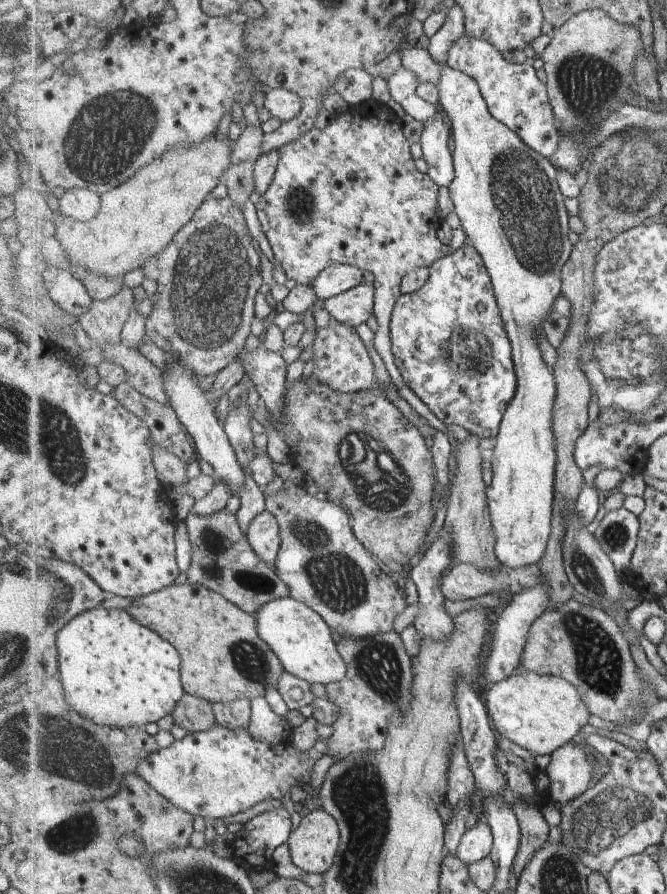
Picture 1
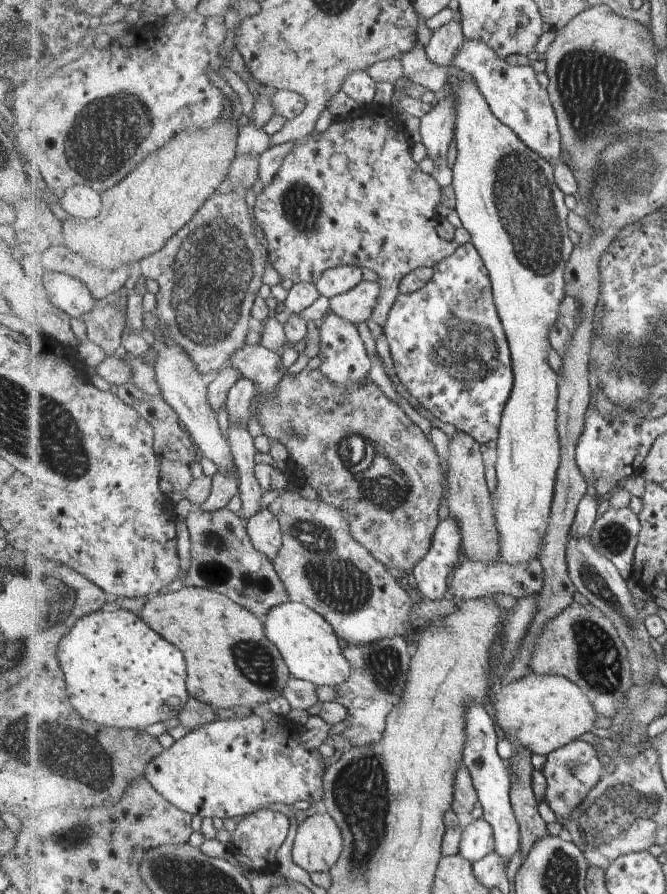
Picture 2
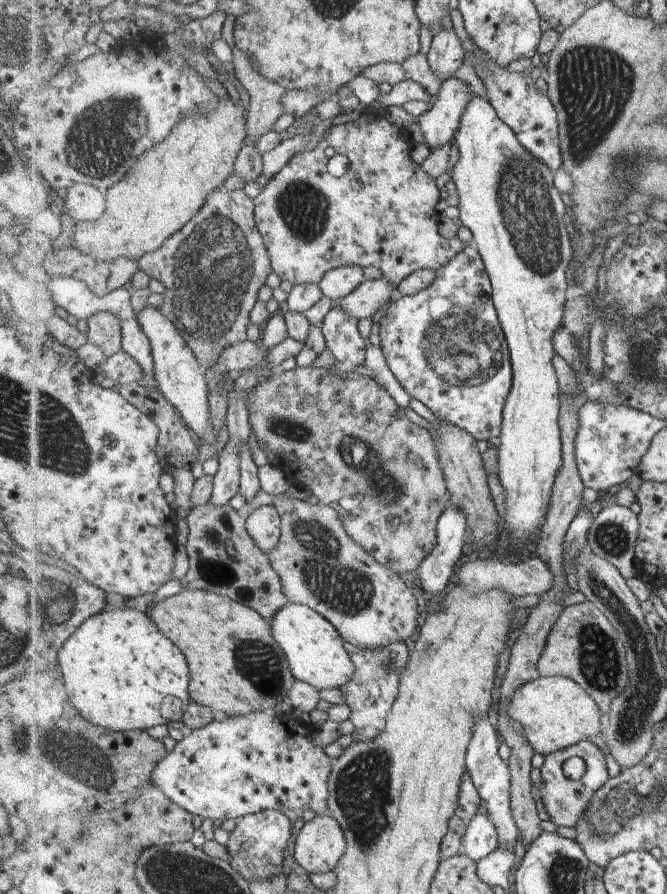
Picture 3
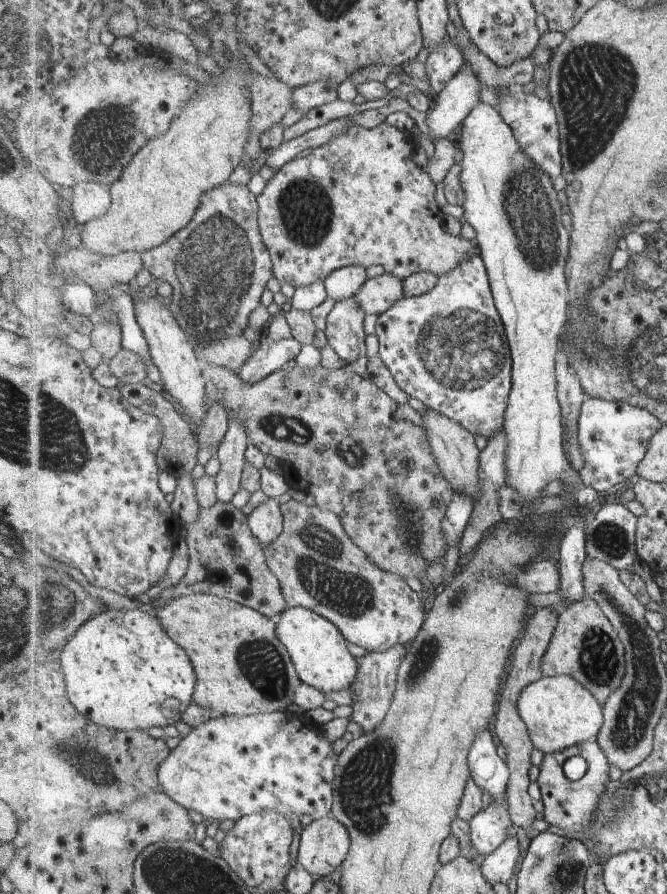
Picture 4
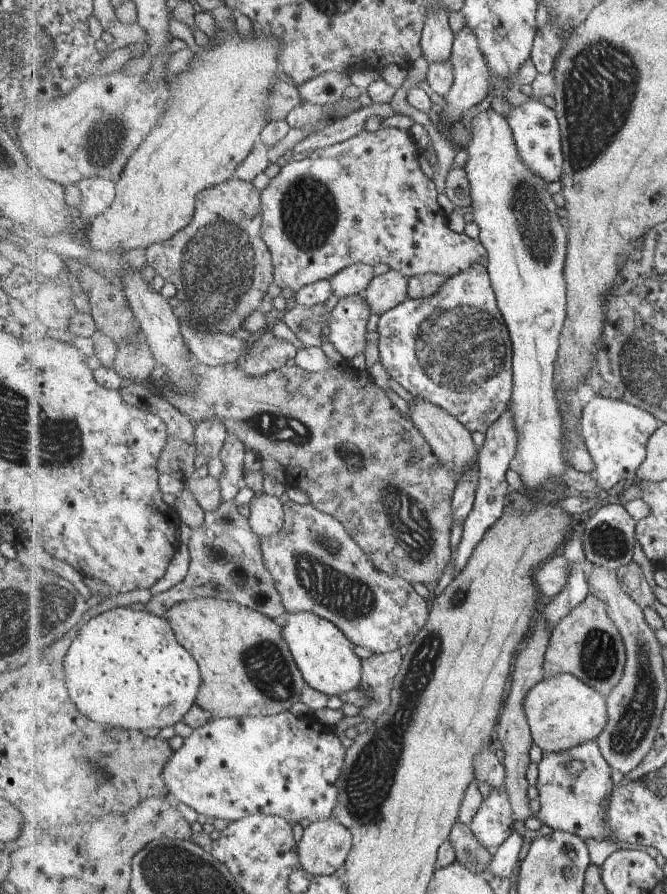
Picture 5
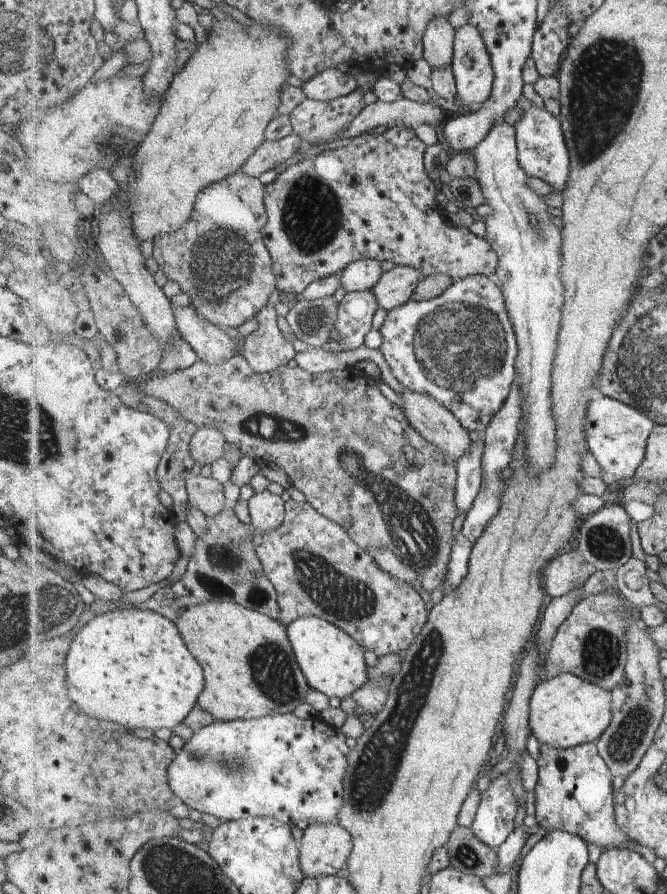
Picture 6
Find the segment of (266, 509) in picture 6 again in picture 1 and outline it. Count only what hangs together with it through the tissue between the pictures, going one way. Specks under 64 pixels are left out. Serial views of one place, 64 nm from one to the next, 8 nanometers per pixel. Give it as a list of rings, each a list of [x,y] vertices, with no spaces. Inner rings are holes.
[[[266,510],[254,518],[247,530],[248,542],[252,549],[271,567],[275,567],[275,560],[281,548],[281,530],[277,516]]]

